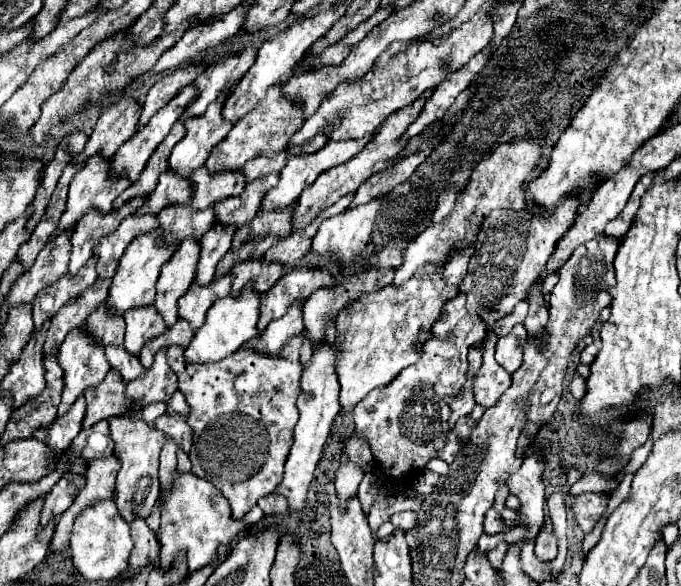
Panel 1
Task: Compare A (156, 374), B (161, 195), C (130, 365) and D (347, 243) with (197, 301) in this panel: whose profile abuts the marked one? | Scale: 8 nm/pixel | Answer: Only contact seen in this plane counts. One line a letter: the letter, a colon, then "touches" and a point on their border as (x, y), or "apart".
A: apart
B: apart
C: apart
D: apart

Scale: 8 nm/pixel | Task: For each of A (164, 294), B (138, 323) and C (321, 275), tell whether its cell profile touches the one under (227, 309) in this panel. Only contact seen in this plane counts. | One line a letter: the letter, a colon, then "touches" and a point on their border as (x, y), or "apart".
A: apart
B: apart
C: touches (258, 314)

